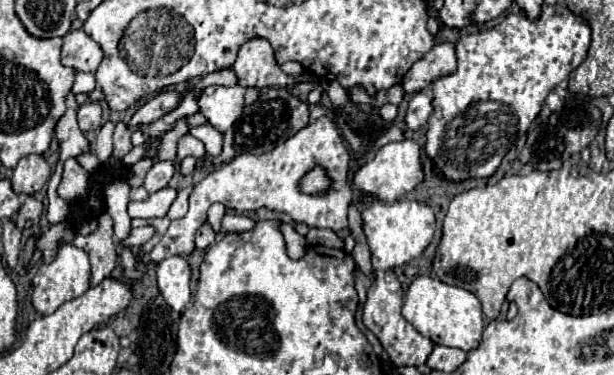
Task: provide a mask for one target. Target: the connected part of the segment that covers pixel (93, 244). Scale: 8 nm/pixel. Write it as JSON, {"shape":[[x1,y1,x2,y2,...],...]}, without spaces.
{"shape":[[107,212,99,216,99,226,89,236,77,236,73,240,77,248,83,248,91,260,91,286,103,282,117,264,117,248,113,246,113,220]]}

